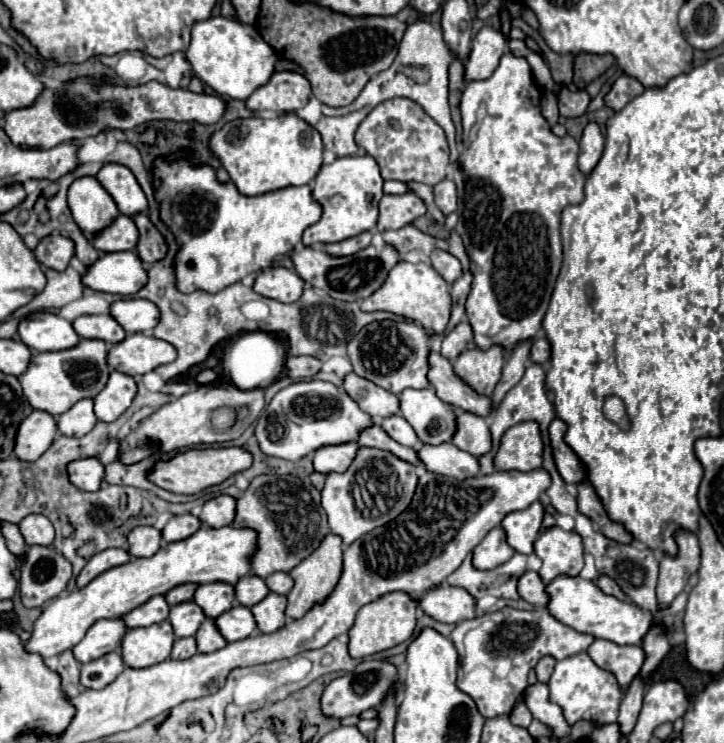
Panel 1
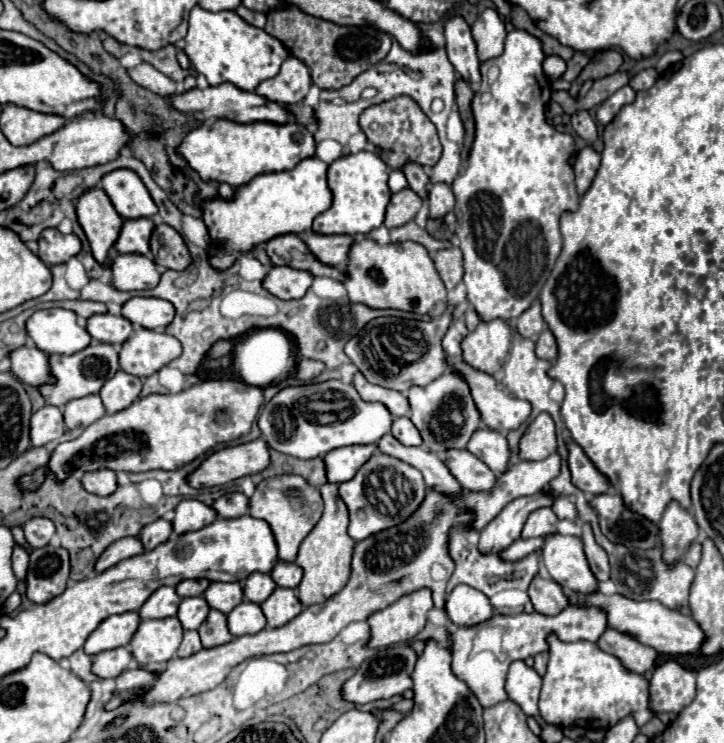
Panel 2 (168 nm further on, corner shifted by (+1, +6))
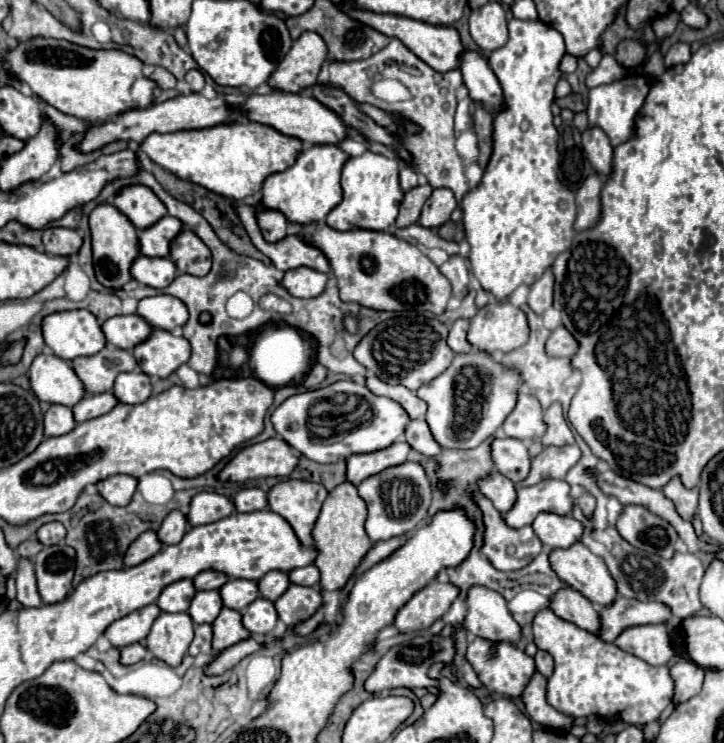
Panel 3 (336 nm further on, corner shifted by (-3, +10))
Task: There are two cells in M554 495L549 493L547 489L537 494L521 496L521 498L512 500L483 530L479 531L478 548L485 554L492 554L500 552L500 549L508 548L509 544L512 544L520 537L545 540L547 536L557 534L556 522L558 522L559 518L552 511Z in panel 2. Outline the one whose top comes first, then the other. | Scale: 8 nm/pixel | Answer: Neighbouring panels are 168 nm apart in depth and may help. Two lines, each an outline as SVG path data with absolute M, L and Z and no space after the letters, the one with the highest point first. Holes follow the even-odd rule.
M548 489L530 496L521 496L498 513L483 530L479 531L478 548L485 554L500 552L521 537L524 523L534 510L552 507L555 494Z
M552 507L538 508L528 516L522 529L521 537L524 538L541 538L557 534L558 519L552 511Z

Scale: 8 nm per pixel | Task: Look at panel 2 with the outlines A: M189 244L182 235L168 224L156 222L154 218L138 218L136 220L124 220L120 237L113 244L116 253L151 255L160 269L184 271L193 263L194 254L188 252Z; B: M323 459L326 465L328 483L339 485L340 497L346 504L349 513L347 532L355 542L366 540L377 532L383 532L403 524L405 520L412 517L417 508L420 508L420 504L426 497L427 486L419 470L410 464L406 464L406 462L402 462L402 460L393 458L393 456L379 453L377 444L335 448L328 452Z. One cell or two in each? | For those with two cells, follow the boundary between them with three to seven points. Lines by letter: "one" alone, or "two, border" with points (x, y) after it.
A: two, border (158, 222), (153, 228), (150, 237), (150, 253)
B: two, border (378, 453), (374, 453), (348, 481), (338, 484)

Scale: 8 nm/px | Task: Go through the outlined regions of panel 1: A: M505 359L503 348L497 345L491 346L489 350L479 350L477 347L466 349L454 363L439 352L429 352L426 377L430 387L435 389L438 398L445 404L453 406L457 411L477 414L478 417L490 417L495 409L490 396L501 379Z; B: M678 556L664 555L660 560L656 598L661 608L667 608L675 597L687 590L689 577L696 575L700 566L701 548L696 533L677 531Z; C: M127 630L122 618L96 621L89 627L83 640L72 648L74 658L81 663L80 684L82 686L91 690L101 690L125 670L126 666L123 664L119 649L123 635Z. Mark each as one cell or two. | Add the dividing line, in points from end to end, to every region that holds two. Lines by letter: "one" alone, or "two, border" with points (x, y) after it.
A: two, border (452, 363), (451, 366), (454, 373), (477, 393), (489, 397)
B: one
C: two, border (118, 651), (109, 651), (91, 661), (81, 663)

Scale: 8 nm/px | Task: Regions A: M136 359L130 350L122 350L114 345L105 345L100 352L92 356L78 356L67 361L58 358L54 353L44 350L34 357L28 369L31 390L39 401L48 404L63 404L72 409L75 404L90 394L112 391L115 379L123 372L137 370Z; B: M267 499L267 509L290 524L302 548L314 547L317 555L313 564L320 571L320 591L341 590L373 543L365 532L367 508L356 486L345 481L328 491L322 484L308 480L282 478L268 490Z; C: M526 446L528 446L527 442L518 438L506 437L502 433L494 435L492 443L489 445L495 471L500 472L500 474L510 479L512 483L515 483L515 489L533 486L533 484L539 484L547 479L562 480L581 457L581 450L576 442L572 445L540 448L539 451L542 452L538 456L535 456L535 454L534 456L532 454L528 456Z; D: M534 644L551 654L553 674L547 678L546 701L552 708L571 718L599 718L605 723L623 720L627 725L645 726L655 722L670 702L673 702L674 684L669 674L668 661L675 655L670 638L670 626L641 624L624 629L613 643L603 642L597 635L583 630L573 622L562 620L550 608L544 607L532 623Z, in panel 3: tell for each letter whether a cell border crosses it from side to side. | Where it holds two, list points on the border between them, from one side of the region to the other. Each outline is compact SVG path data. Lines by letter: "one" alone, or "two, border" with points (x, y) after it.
A: two, border (69, 361), (71, 369), (80, 381), (86, 394)
B: two, border (328, 491), (310, 532), (313, 546)
C: two, border (532, 456), (527, 474), (515, 483)
D: two, border (612, 643), (652, 665), (665, 665)

